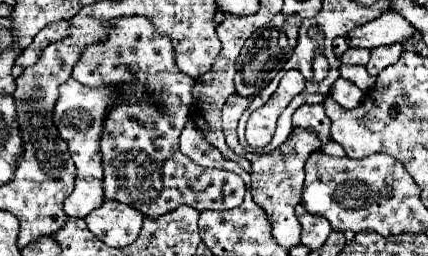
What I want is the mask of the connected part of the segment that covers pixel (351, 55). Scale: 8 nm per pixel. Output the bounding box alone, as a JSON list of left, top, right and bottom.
[341,50,369,66]

